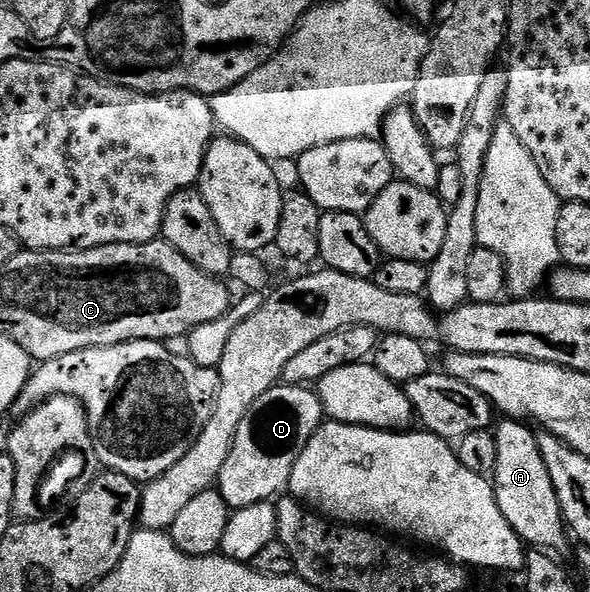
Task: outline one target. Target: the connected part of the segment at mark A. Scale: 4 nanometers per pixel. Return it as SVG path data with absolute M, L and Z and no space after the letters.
M506 418L501 422L503 424L499 423L494 432L496 470L492 477L500 514L508 518L508 526L512 526L514 533L527 545L542 550L558 550L554 548L564 547L566 536L568 540L568 529L556 498L556 486L552 486L552 474L548 474L548 466L544 466L544 458L540 454L538 437L526 429L529 427L523 421Z

